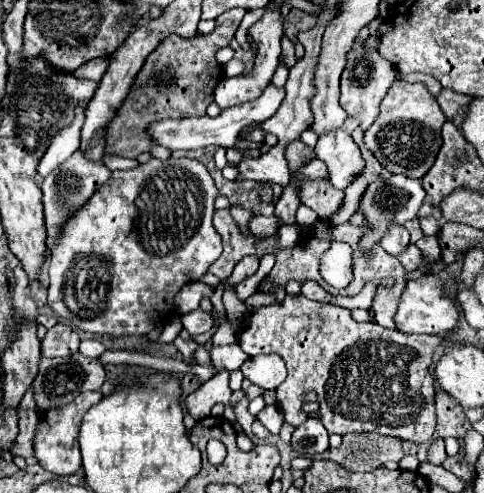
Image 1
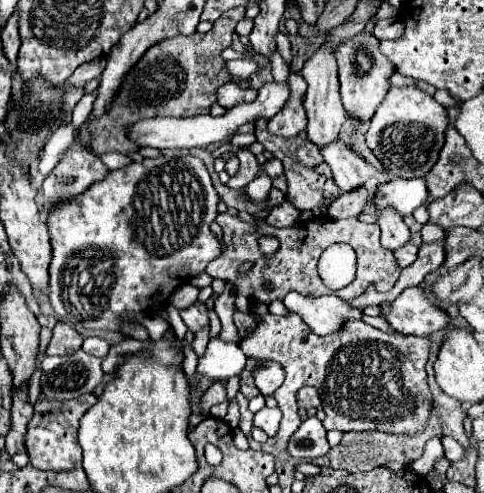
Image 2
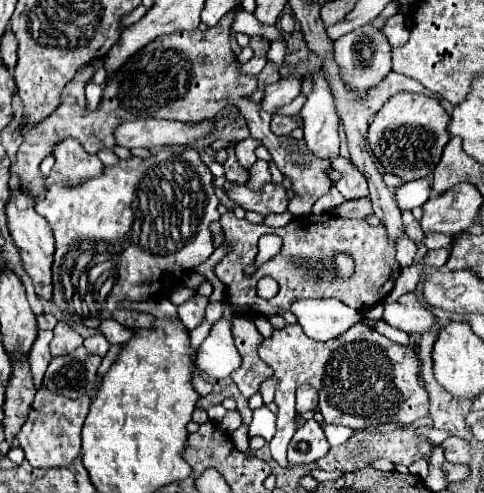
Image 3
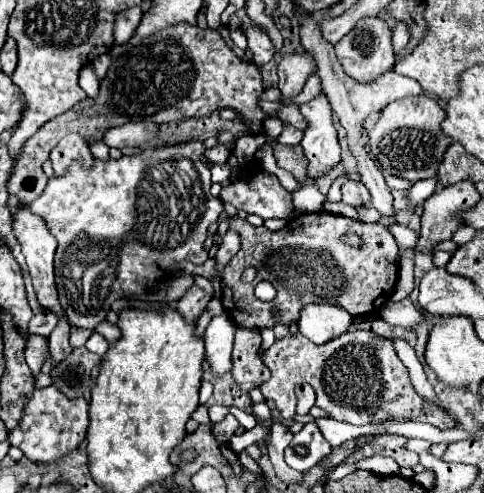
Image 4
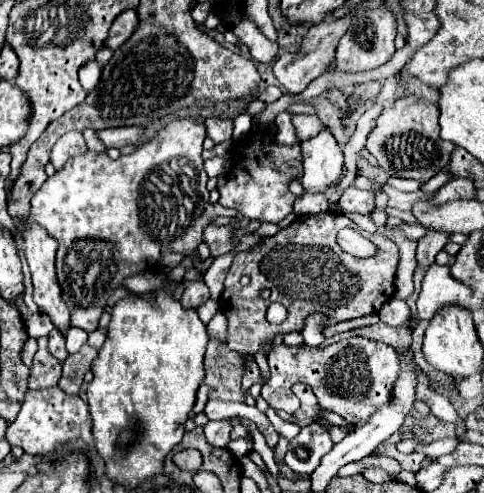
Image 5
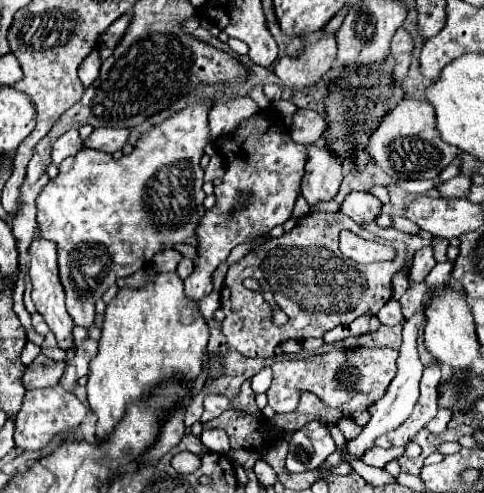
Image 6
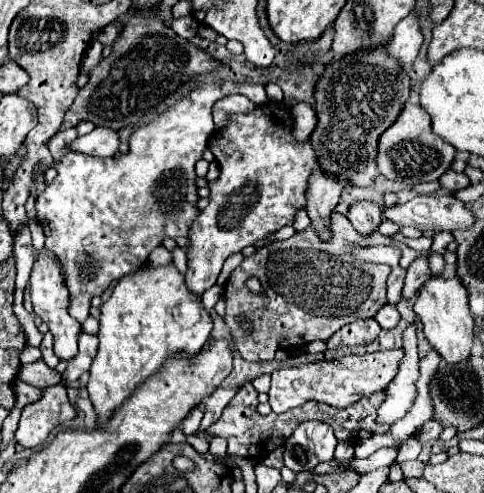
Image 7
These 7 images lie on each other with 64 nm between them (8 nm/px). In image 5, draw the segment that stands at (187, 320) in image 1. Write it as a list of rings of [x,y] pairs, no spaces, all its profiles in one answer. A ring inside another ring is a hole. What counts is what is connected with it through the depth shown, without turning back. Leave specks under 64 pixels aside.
[[[200,280],[200,282],[186,282],[186,290],[180,298],[180,304],[186,310],[196,310],[200,308],[206,300],[210,300],[210,290],[208,286]]]

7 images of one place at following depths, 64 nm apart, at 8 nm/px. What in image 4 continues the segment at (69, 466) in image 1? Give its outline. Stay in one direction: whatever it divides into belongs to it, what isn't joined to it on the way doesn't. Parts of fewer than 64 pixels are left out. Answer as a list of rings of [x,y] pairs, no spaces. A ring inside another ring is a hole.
[[[54,386],[36,388],[24,408],[20,424],[8,434],[8,442],[18,446],[24,452],[24,456],[32,462],[52,462],[76,450],[86,436],[86,428],[88,428],[88,402],[84,398],[68,400]]]

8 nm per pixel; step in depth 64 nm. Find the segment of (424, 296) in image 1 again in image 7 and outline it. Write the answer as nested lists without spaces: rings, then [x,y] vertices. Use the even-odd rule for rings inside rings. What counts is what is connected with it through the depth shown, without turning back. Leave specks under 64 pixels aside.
[[[384,304],[378,314],[376,314],[376,322],[382,326],[382,328],[394,328],[398,322],[400,322],[400,312],[396,310],[394,304]]]

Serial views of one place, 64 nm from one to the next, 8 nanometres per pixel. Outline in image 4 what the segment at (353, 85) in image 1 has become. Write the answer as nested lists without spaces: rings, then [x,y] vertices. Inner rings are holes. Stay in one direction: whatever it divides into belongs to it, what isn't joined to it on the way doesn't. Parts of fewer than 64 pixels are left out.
[[[364,18],[352,32],[348,32],[338,44],[336,44],[336,56],[342,62],[344,72],[354,78],[356,82],[372,82],[384,72],[388,72],[394,64],[394,52],[390,42],[390,28],[380,18]]]

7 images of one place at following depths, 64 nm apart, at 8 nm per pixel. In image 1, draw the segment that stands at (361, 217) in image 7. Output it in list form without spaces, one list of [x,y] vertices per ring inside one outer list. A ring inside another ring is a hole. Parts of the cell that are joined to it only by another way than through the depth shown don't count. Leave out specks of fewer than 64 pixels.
[[[344,128],[320,134],[314,152],[316,158],[326,162],[330,170],[330,184],[338,190],[344,190],[364,168],[360,148],[352,140],[350,132],[346,132]]]

